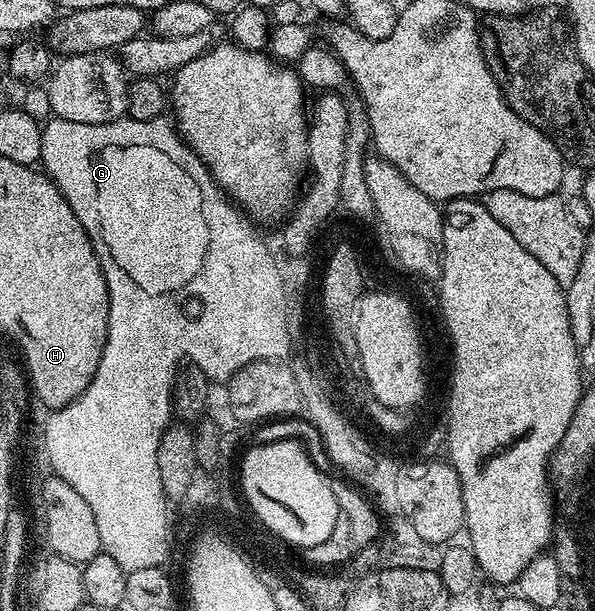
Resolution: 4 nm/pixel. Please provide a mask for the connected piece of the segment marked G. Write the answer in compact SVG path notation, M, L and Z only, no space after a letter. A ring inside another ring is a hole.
M51 118L48 124L42 125L41 136L41 168L51 181L61 190L61 194L69 202L73 214L81 222L85 234L91 240L93 250L101 262L103 276L107 279L109 290L109 326L107 327L107 341L103 347L103 357L89 382L89 386L71 404L64 408L52 411L55 421L47 427L47 448L53 454L58 479L69 482L73 490L85 490L85 495L91 498L89 510L93 510L93 518L97 518L97 530L99 543L102 551L109 553L128 572L133 570L145 570L156 568L156 565L167 551L166 524L164 524L163 496L160 496L160 476L153 472L141 472L141 466L145 462L145 444L159 438L159 430L167 431L173 424L173 404L170 399L151 400L151 384L171 384L171 375L175 359L180 356L194 357L199 361L207 372L212 376L227 376L228 372L235 371L243 361L257 362L265 356L278 356L287 348L287 332L284 331L283 311L280 307L280 284L275 268L267 257L267 252L260 247L259 241L251 235L251 229L247 224L236 216L234 208L224 203L223 197L219 196L215 188L212 188L209 179L209 170L199 159L192 159L184 148L180 147L179 141L182 136L166 119L157 120L133 120L124 118L105 122L104 124L86 124L85 122L69 122ZM129 144L153 144L155 148L167 152L183 170L189 174L189 184L183 184L183 176L175 176L175 168L167 168L167 160L159 160L159 152L125 152ZM191 184L197 184L203 188L203 200L199 200L199 208L191 208Z

